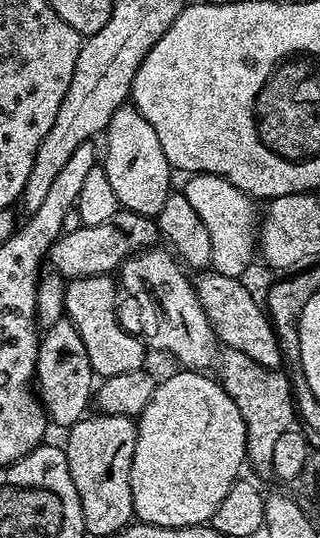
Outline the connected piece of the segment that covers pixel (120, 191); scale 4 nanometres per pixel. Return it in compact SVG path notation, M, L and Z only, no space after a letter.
M124 105L120 109L116 109L116 113L112 113L110 124L107 125L104 132L105 139L106 160L104 160L104 166L106 176L108 177L108 185L112 185L112 193L118 200L119 208L132 213L156 217L160 213L160 209L164 209L164 201L168 201L168 197L172 194L172 187L170 187L172 168L168 157L164 157L164 149L160 146L160 137L156 137L156 129L152 129L149 121L132 105Z

